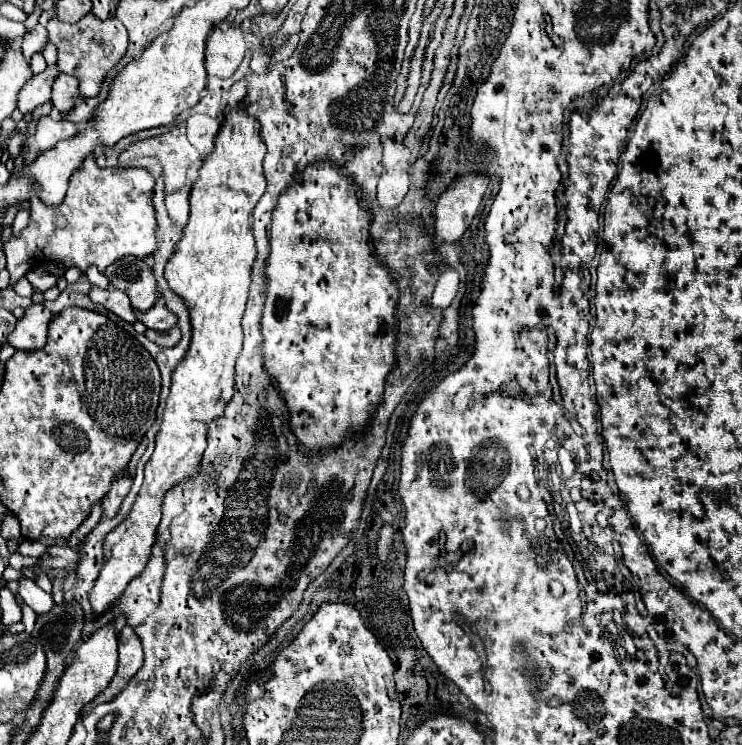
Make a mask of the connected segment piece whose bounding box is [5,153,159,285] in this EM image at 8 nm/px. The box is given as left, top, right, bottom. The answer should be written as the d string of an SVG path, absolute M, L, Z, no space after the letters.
M95 155L85 157L81 167L73 171L69 179L69 189L61 205L45 205L39 197L39 189L31 191L29 199L29 223L27 227L19 233L13 235L9 241L5 241L5 255L7 255L7 271L11 275L11 285L25 277L27 271L31 271L37 263L51 259L65 269L77 267L81 273L85 273L91 265L95 265L101 273L117 259L125 255L135 255L145 259L147 255L153 255L159 247L159 237L157 237L157 219L155 219L155 207L153 207L153 187L155 187L155 177L143 169L143 167L105 167L101 169L95 163Z

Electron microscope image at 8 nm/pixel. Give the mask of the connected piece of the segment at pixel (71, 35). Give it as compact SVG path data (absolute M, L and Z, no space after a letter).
M93 13L85 15L77 23L65 23L57 17L51 17L47 23L49 41L57 45L59 49L59 71L65 71L67 75L73 75L79 79L79 93L81 97L97 97L107 75L113 71L113 67L123 59L129 47L129 37L125 25L117 17L109 17L105 21L97 19Z

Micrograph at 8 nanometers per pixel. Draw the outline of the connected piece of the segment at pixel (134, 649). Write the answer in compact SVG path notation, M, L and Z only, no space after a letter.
M125 625L119 633L119 667L115 677L111 679L111 683L107 685L107 689L103 689L93 703L107 703L111 701L121 689L125 689L125 685L129 683L129 677L133 677L143 665L143 649L141 649L141 641L135 635L135 631Z

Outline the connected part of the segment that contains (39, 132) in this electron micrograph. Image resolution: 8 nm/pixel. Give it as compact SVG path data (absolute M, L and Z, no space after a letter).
M49 115L47 117L41 117L37 121L37 129L35 133L27 139L25 143L25 149L23 149L23 165L27 167L31 161L35 161L43 151L49 151L55 147L57 141L63 141L63 139L73 139L75 135L79 133L77 125L73 121L67 121L67 119L51 119Z

